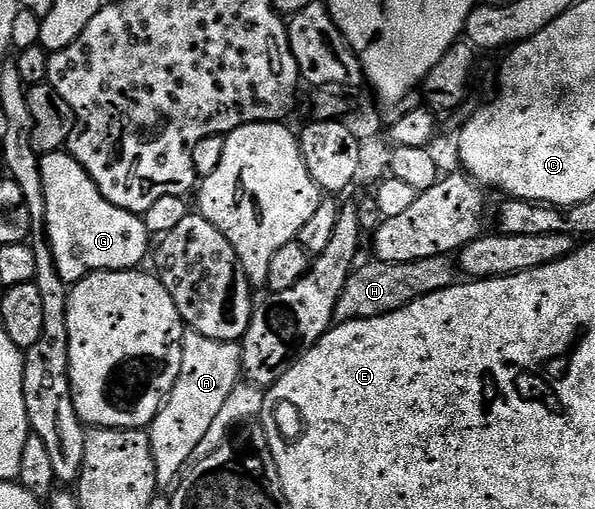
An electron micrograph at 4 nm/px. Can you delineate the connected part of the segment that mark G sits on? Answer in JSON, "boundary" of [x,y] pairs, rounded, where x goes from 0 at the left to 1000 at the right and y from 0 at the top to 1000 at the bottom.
{"boundary":[[[113,297],[77,299],[67,308],[71,373],[77,397],[74,452],[97,523],[114,560],[131,556],[155,534],[212,534],[237,525],[249,495],[252,460],[227,417],[192,405],[158,365],[151,342]]]}

